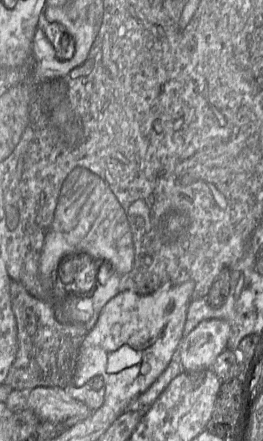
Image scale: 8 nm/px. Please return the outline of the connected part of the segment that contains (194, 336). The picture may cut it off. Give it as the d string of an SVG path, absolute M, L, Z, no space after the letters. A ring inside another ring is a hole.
M222 319L199 323L178 345L184 372L210 369L217 357L227 348L230 324Z

